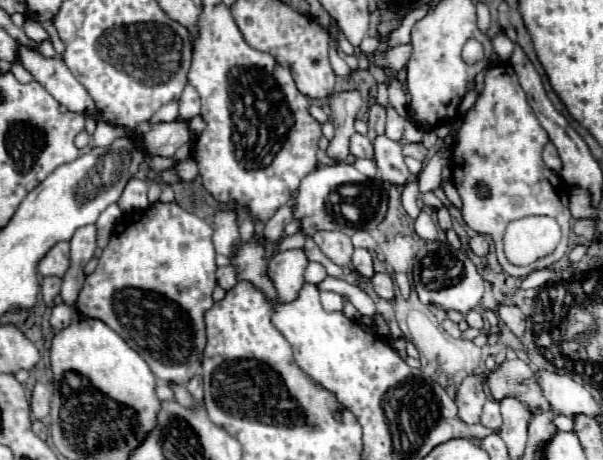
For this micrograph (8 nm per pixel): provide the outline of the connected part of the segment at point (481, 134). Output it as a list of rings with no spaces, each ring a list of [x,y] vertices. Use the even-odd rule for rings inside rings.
[[[498,63],[500,67],[492,67],[486,71],[484,91],[478,95],[474,107],[466,111],[462,127],[456,135],[456,143],[450,157],[452,181],[462,197],[464,209],[462,217],[476,233],[486,233],[492,237],[496,245],[496,255],[506,273],[512,277],[526,277],[532,271],[548,269],[558,263],[568,251],[570,237],[570,211],[568,211],[568,191],[554,171],[542,165],[542,147],[548,143],[548,133],[540,127],[534,117],[526,93],[518,83],[518,77],[510,63]],[[484,183],[490,189],[488,199],[478,199],[476,185]],[[530,215],[548,215],[554,217],[562,227],[562,243],[556,253],[526,265],[516,267],[508,263],[502,251],[502,235],[510,221],[530,217]]]

